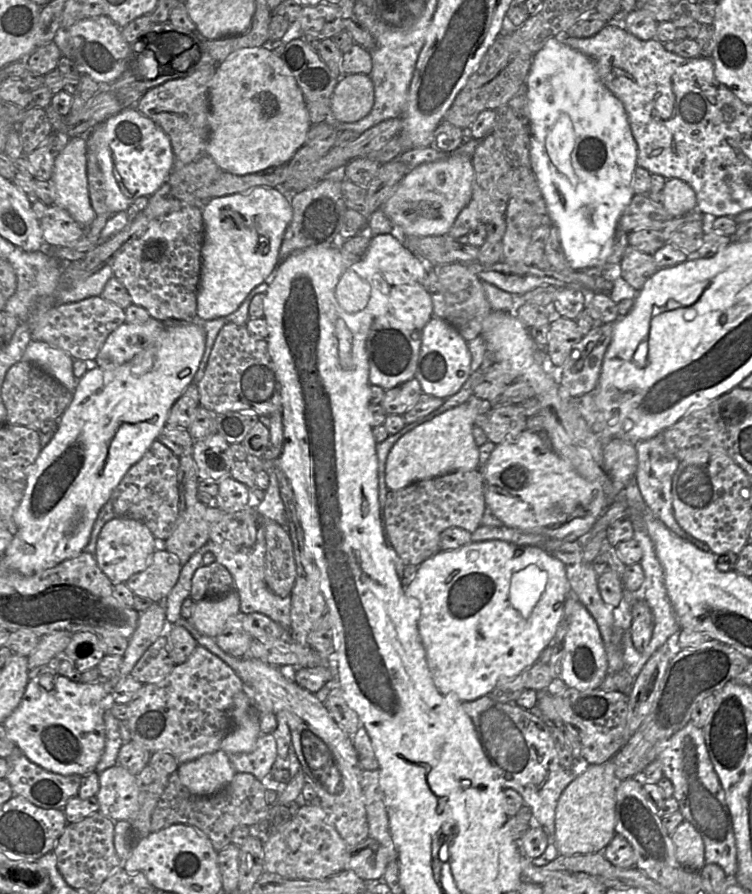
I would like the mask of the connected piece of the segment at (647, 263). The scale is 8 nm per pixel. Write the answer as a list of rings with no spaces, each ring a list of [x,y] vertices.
[[[628,245],[619,264],[619,277],[639,291],[657,270],[653,255]]]

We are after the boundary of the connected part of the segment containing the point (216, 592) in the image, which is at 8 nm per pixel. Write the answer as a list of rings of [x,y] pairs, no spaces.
[[[215,561],[208,566],[200,566],[192,578],[190,598],[195,602],[206,598],[220,598],[235,590],[231,573]]]

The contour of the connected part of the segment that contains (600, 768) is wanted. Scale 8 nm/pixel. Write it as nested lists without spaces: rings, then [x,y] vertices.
[[[611,760],[602,764],[590,764],[576,777],[560,795],[555,809],[554,845],[560,855],[590,854],[602,852],[610,843],[615,833],[615,792],[618,784],[615,766]]]

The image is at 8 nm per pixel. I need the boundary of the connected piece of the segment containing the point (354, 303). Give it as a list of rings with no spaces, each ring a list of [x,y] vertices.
[[[348,268],[337,283],[335,295],[339,305],[346,312],[356,313],[367,306],[371,286],[356,272]]]

